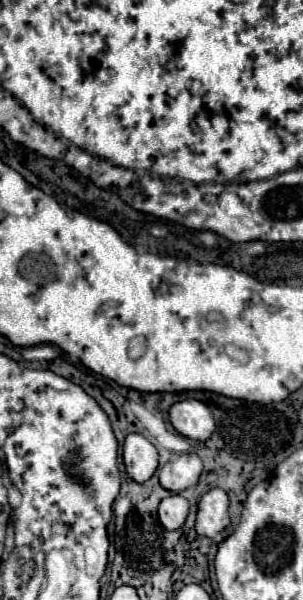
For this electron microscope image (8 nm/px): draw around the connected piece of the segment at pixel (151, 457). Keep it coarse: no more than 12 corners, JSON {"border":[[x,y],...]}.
{"border":[[142,434],[124,442],[126,474],[146,482],[158,452]]}

